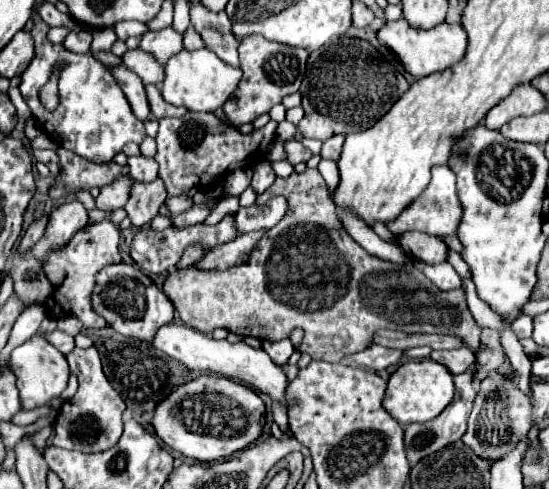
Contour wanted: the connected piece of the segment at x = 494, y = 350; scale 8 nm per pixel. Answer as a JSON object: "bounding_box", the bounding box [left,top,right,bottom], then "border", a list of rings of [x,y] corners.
{"bounding_box":[476,328,511,380],"border":[[[484,328],[482,334],[480,334],[480,340],[482,340],[482,344],[486,348],[476,358],[476,362],[478,362],[478,374],[476,374],[476,378],[478,380],[484,380],[486,376],[502,373],[504,370],[511,368],[511,364],[508,360],[506,361],[506,354],[504,354],[504,350],[500,346],[500,336],[496,332]]]}

